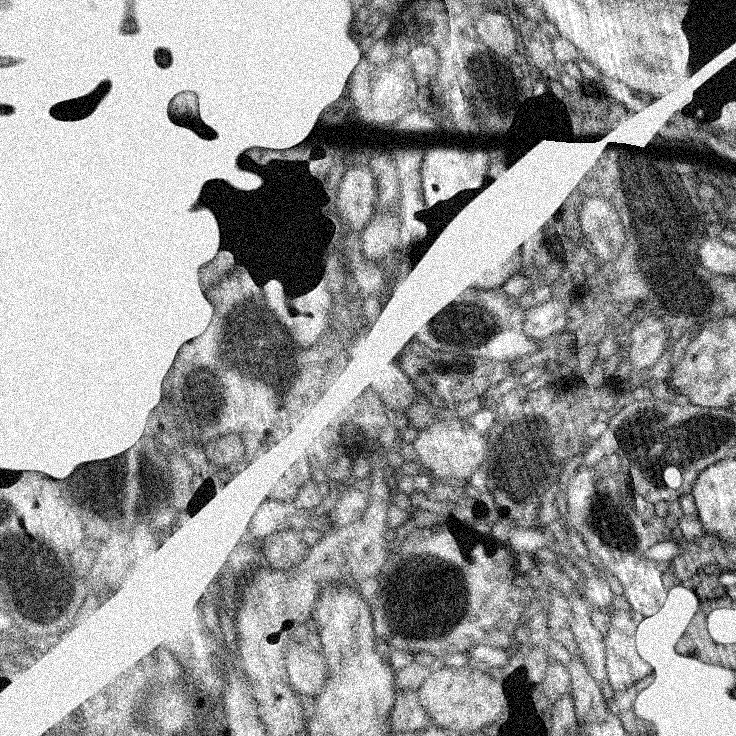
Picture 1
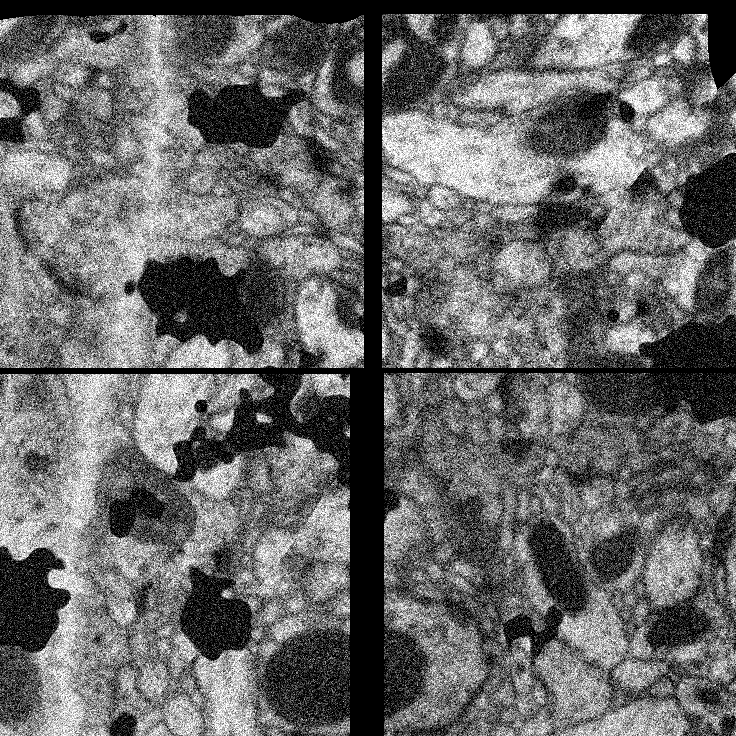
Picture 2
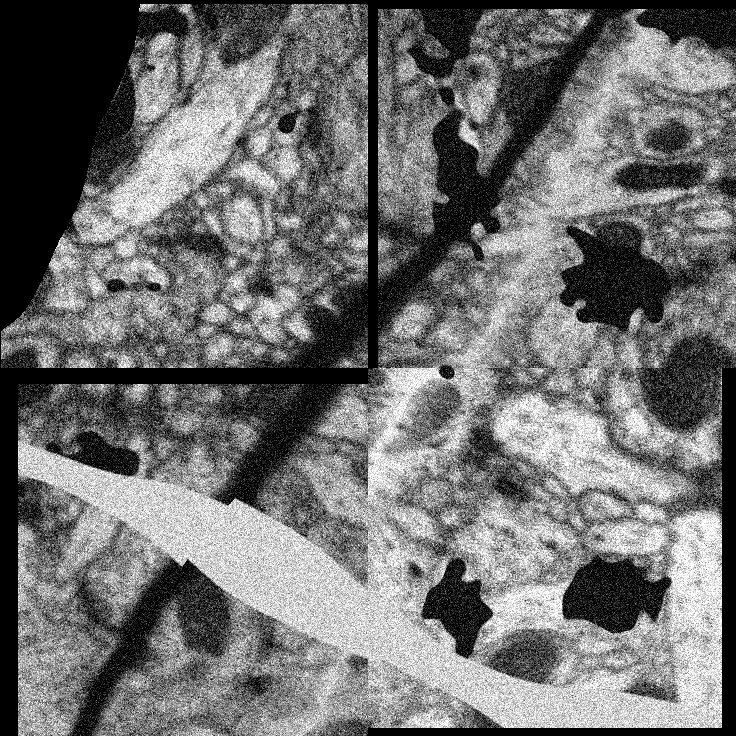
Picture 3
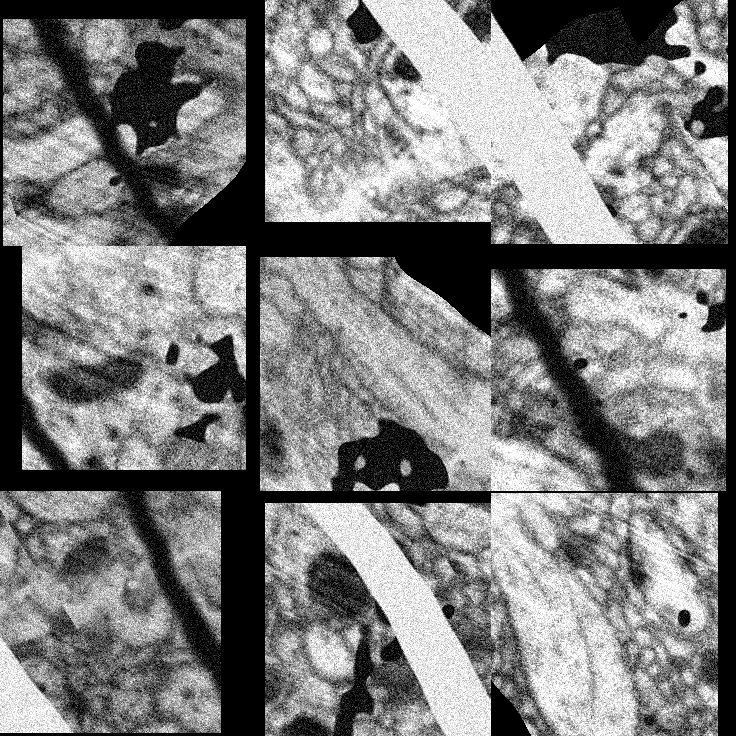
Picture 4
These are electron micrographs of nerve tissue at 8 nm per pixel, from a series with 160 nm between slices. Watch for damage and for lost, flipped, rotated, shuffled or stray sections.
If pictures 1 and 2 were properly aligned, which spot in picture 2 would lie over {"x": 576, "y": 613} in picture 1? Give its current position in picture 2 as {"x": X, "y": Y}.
{"x": 526, "y": 679}

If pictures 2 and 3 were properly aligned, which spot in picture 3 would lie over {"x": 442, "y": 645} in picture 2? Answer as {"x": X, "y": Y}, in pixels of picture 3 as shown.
{"x": 701, "y": 310}

